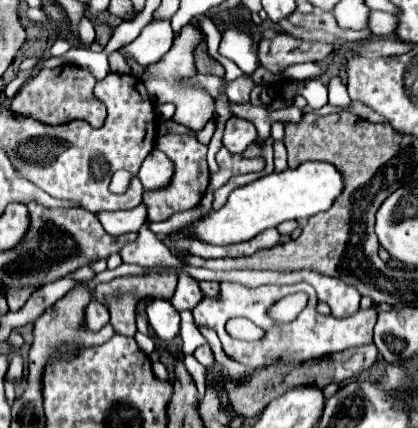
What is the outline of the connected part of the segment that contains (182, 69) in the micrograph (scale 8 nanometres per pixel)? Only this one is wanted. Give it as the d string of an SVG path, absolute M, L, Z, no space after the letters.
M186 24L186 26L182 26L180 32L176 32L172 48L156 64L146 68L146 90L148 90L152 104L160 106L166 102L174 102L176 104L176 122L190 128L194 134L198 134L204 128L204 124L212 118L212 96L208 92L204 92L204 88L184 86L182 80L198 74L196 64L194 64L194 50L204 40L206 40L206 34L202 32L202 28L198 28L194 24Z

